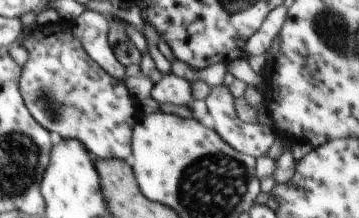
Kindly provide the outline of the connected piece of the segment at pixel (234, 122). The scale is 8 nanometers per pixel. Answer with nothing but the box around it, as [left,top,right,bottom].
[204,86,277,158]

